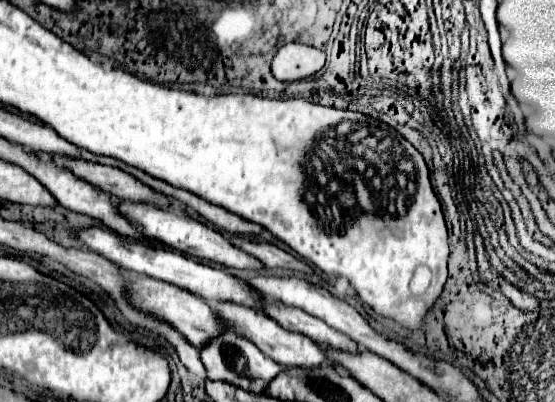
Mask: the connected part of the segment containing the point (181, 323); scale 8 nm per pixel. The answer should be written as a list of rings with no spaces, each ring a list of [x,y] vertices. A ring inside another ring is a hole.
[[[127,274],[129,282],[127,282],[127,296],[129,296],[129,302],[143,310],[143,312],[149,312],[149,314],[155,314],[157,318],[161,320],[167,320],[169,324],[173,324],[193,346],[197,348],[203,348],[207,346],[211,340],[209,338],[217,338],[219,334],[225,334],[229,332],[227,324],[217,316],[217,312],[211,310],[211,306],[191,294],[189,290],[183,290],[179,286],[173,286],[169,282],[161,282],[161,280],[155,280],[155,278],[149,278],[149,276],[137,276],[137,274]]]

